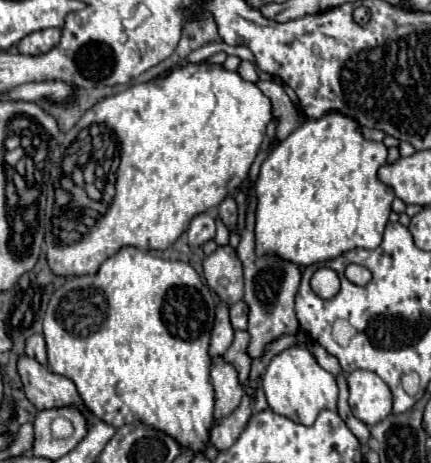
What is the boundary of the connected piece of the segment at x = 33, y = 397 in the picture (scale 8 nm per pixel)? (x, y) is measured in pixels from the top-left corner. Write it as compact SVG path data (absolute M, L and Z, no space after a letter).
M29 356L17 358L17 372L25 388L25 396L37 410L67 406L67 402L79 404L79 394L75 384L59 374L53 374L37 360Z

